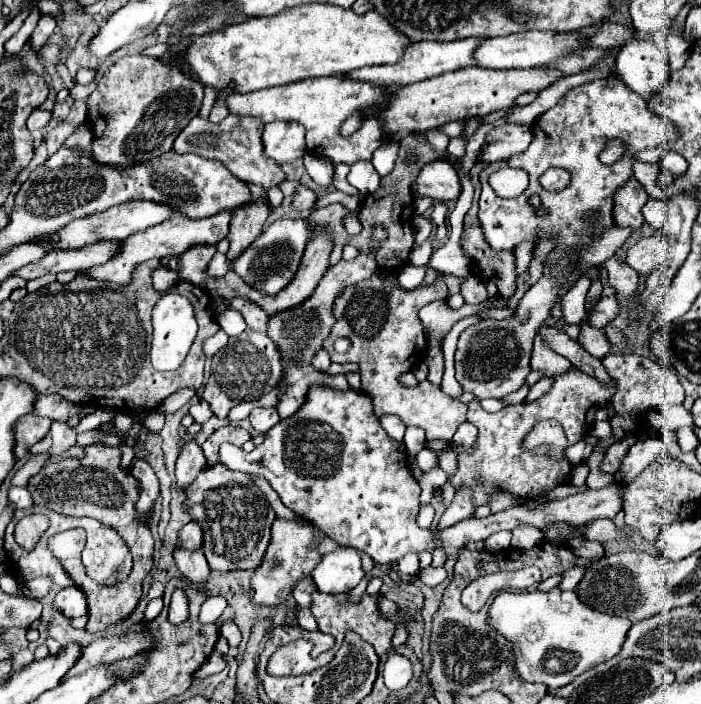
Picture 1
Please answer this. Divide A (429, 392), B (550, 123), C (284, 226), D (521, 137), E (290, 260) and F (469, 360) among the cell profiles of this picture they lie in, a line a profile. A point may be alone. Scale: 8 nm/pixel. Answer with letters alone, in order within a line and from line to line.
A
B
C E
D
F

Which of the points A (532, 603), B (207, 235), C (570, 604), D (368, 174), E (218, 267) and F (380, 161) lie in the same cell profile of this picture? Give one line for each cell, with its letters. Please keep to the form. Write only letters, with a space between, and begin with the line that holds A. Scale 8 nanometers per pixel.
A C
B
D
E
F

